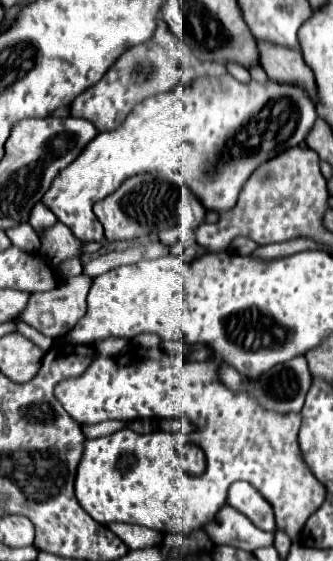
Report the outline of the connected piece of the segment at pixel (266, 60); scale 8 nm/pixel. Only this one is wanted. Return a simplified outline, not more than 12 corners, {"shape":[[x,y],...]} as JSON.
{"shape":[[257,40],[259,66],[275,82],[303,86],[317,102],[311,68],[299,50]]}

